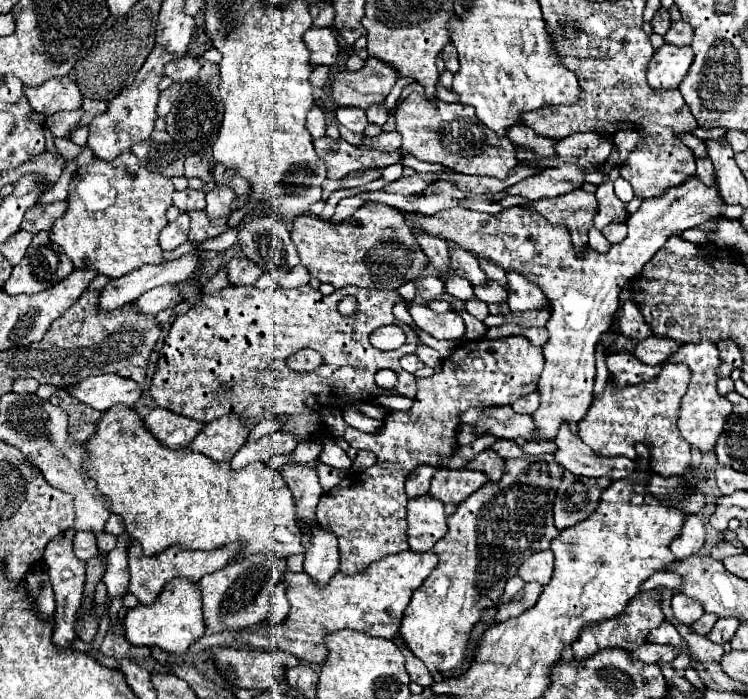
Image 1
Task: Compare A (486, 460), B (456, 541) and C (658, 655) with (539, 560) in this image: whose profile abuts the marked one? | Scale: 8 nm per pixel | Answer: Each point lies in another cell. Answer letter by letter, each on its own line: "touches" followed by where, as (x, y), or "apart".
A: apart
B: touches (529, 557)
C: apart

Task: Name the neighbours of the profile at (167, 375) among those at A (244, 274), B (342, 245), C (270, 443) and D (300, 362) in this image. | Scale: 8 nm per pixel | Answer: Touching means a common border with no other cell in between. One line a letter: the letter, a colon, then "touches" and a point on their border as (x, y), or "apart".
A: touches (242, 285)
B: touches (364, 287)
C: touches (289, 433)
D: touches (305, 371)

